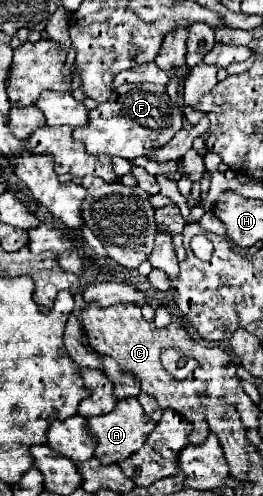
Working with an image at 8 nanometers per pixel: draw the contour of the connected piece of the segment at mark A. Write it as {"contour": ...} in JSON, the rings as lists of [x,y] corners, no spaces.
{"contour":[[[136,398],[118,400],[112,412],[86,418],[86,424],[88,424],[92,438],[96,440],[94,456],[100,458],[100,462],[104,462],[104,464],[116,464],[116,462],[128,458],[130,454],[138,452],[144,444],[144,436],[154,430],[154,422],[144,414],[144,410]]]}

